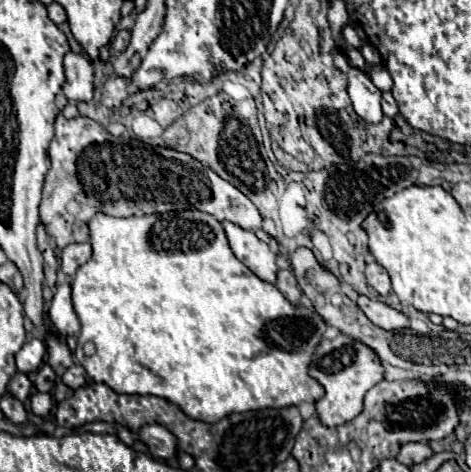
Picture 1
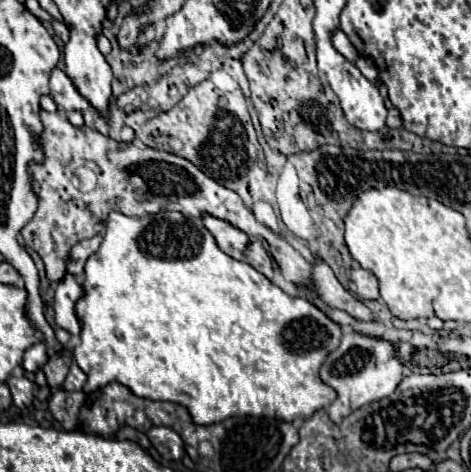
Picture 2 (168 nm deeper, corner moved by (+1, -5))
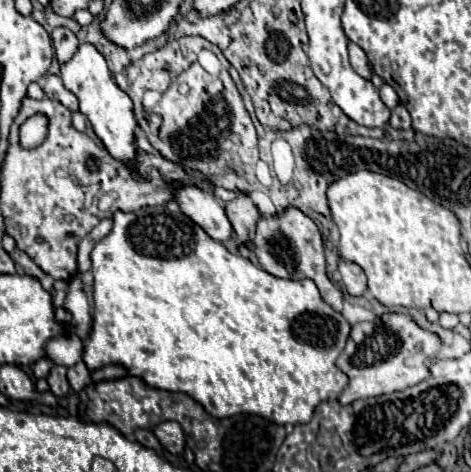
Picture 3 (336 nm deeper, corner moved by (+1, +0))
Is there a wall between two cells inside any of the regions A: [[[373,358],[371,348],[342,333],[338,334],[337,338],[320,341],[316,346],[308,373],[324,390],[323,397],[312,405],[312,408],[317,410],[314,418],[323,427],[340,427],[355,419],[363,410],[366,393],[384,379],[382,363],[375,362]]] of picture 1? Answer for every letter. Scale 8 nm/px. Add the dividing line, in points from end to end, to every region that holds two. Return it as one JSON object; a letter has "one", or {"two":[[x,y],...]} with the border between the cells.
{"A":"one"}

